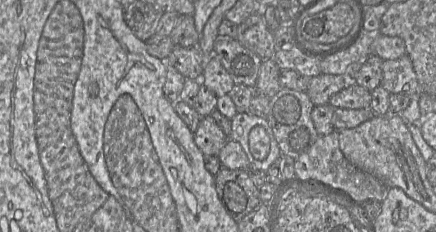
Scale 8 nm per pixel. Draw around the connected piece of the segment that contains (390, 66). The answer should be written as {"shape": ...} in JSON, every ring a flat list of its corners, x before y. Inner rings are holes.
{"shape":[[408,54,398,59,383,61,380,86,390,94,412,96,420,93,417,76]]}

